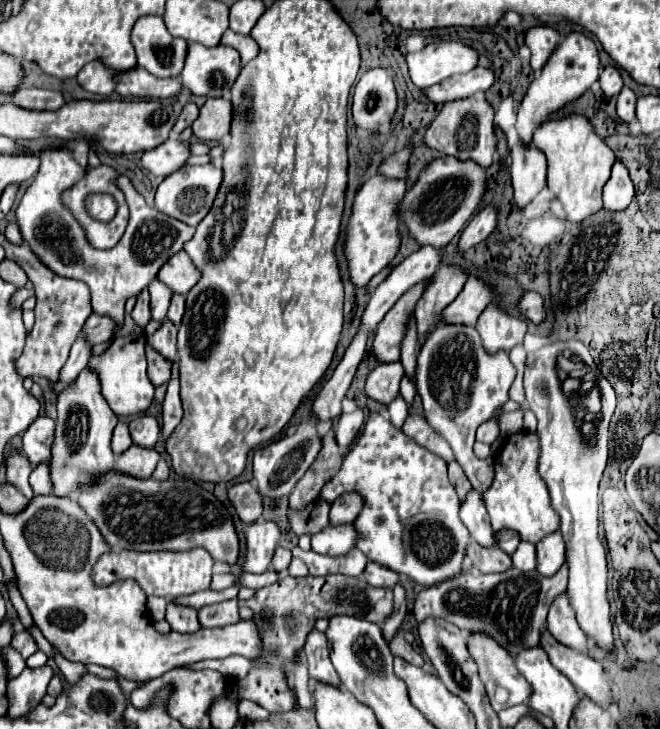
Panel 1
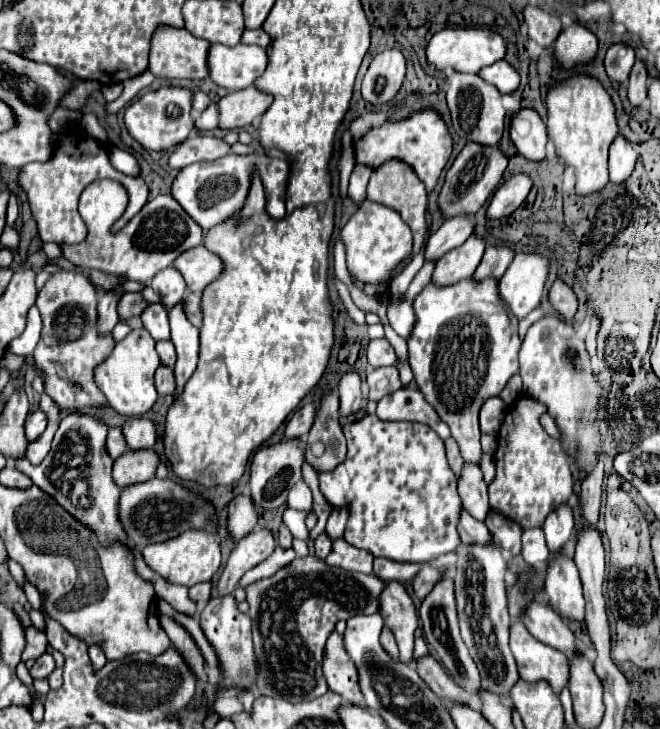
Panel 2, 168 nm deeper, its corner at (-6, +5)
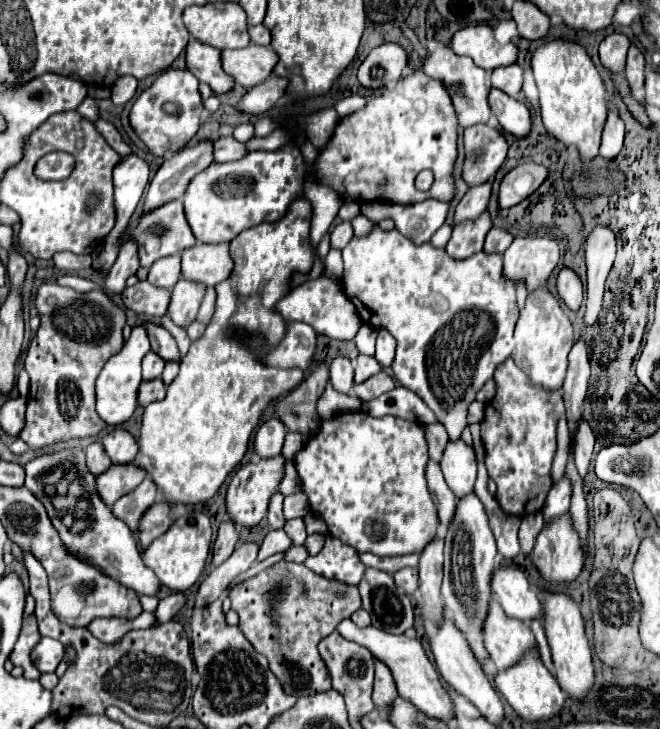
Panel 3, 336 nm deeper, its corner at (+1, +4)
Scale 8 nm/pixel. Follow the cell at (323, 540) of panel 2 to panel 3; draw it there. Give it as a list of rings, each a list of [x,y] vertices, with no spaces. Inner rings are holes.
[[[292,544],[290,548],[288,548],[288,552],[286,552],[286,560],[290,560],[290,562],[304,562],[308,558],[308,550],[306,550],[306,546],[296,546],[296,544]]]

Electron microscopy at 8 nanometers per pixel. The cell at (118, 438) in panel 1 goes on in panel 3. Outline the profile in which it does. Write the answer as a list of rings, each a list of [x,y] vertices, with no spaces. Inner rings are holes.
[[[92,442],[88,448],[86,448],[86,460],[88,460],[88,470],[92,474],[102,474],[112,462],[108,460],[108,456],[104,454],[104,446],[102,442]]]

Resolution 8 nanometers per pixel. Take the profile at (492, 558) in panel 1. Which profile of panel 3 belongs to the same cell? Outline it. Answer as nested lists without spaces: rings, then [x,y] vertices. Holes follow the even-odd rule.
[[[430,460],[428,466],[426,466],[426,478],[428,478],[428,490],[432,494],[436,508],[438,508],[440,524],[444,528],[448,528],[448,524],[452,522],[452,516],[456,514],[456,496],[446,486],[444,476],[440,472],[440,466],[434,460]]]

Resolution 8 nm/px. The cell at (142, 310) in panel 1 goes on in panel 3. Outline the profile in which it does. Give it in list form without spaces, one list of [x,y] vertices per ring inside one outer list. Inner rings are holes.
[[[144,322],[142,324],[148,332],[148,338],[150,338],[150,344],[152,344],[152,350],[162,356],[164,360],[180,360],[180,352],[178,352],[178,346],[176,346],[176,340],[172,338],[172,334],[156,324],[156,322]]]

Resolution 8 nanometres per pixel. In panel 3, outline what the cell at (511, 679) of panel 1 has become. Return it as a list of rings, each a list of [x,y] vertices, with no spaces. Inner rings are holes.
[[[464,496],[458,500],[456,516],[448,526],[446,534],[446,550],[444,550],[444,582],[442,582],[442,598],[446,608],[452,612],[452,620],[456,628],[468,640],[470,650],[474,652],[476,660],[484,666],[488,664],[490,656],[484,648],[484,620],[488,616],[488,606],[492,602],[490,582],[494,572],[498,570],[498,550],[494,534],[488,526],[488,516],[480,504],[480,500],[472,496]]]

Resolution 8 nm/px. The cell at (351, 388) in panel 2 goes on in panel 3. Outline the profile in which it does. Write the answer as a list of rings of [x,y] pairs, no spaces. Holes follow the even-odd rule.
[[[334,358],[330,364],[330,382],[336,392],[350,394],[354,386],[354,366],[348,358]]]

